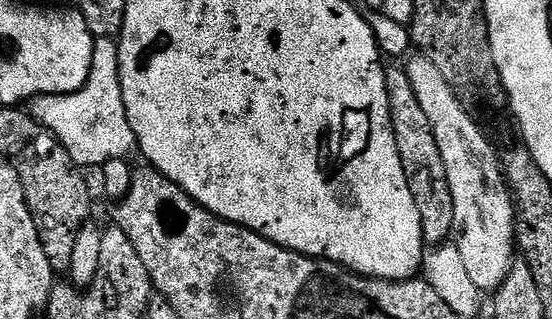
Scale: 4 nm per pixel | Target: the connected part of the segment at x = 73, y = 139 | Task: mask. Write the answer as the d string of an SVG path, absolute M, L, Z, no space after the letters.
M99 37L93 43L91 59L91 75L87 83L74 93L52 93L42 97L34 97L28 102L27 111L43 127L47 127L63 143L67 155L78 167L85 165L104 166L111 159L129 159L132 153L138 152L135 131L131 131L131 123L127 119L127 107L123 107L123 87L119 83L119 51L117 41L112 37Z

